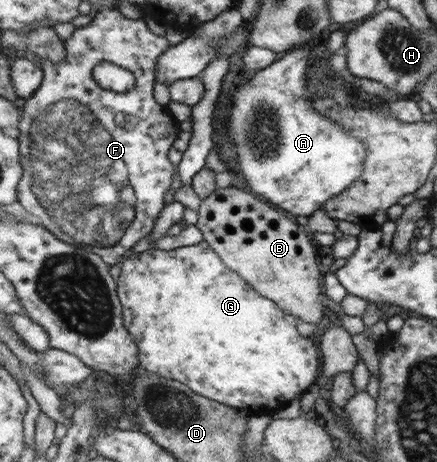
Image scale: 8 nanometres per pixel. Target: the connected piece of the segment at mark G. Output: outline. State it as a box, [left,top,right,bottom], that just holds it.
[118,242,321,412]

